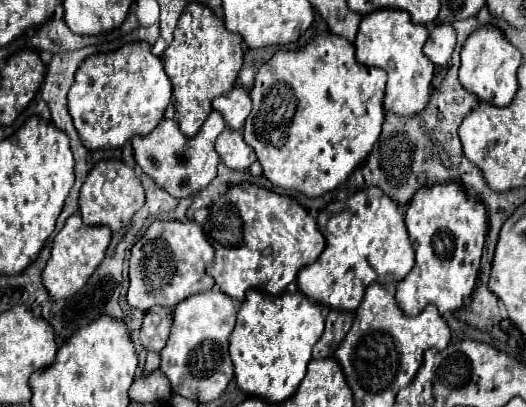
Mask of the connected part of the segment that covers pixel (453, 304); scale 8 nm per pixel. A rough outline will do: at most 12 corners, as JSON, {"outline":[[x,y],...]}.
{"outline":[[462,182],[420,188],[404,314],[440,314],[476,286],[488,216]]}

